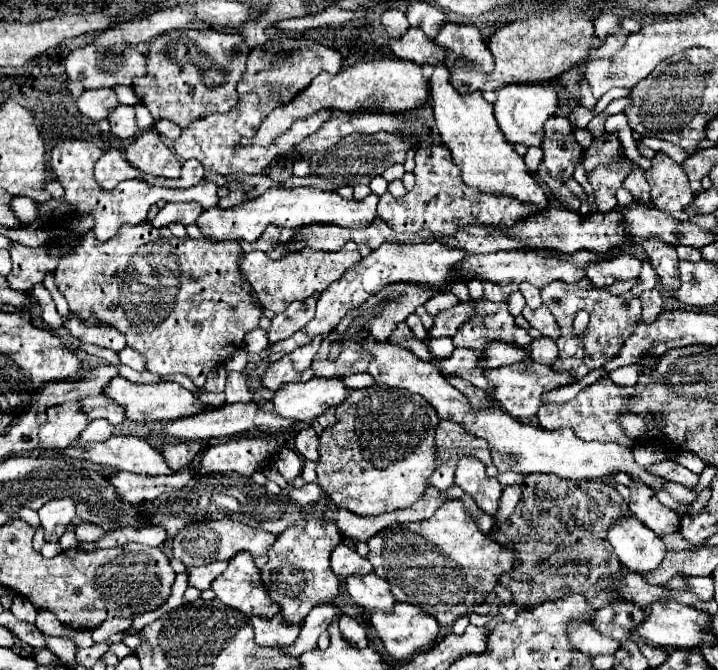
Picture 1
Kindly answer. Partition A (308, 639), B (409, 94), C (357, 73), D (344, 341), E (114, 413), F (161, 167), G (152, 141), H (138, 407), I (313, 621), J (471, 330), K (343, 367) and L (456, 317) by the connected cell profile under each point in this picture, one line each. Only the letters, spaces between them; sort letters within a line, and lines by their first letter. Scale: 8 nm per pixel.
A I
B C
D K
E
F G
H
J
L

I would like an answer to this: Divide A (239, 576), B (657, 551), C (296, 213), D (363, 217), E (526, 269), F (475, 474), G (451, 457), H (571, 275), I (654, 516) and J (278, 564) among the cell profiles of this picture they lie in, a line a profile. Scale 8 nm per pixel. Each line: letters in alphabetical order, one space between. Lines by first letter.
A
B
C D
E H
F
G
I
J

